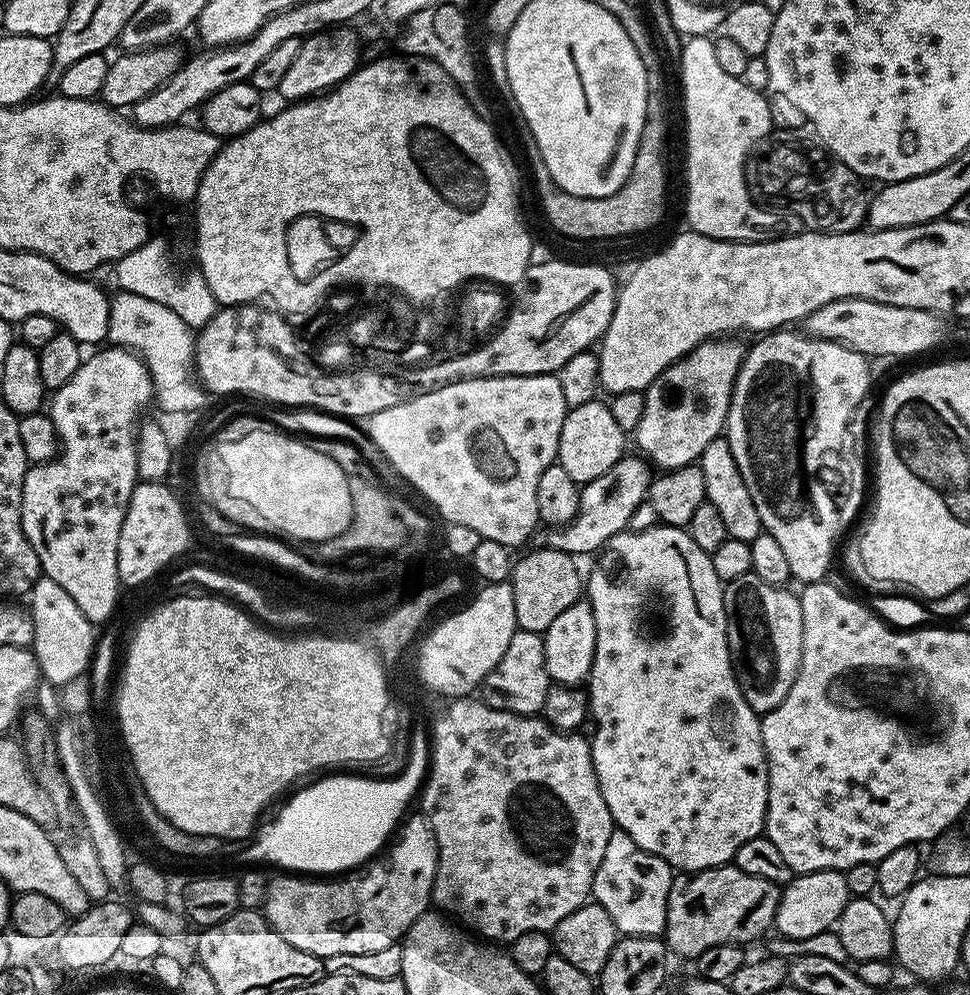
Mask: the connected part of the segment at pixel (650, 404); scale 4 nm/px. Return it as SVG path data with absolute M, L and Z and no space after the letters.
M717 338L702 342L673 362L646 389L642 422L638 422L634 433L643 459L660 470L695 464L702 450L725 431L732 391L746 351L746 344L740 340L743 339Z

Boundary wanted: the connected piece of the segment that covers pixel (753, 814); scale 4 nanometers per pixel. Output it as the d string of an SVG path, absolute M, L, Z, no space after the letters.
M659 522L654 527L647 528L641 532L625 530L618 533L617 536L608 540L606 547L599 553L598 559L600 561L597 562L596 569L589 576L587 573L586 576L586 599L588 605L594 610L594 626L596 627L596 653L592 659L591 673L586 680L586 693L590 701L591 719L596 719L596 733L590 736L592 765L596 771L598 786L602 790L602 798L606 798L606 806L612 815L613 825L619 831L630 834L630 838L634 838L634 842L638 842L638 846L642 846L642 850L662 858L673 870L679 870L681 873L695 874L697 872L704 872L708 868L719 868L727 865L729 862L735 861L738 854L738 846L742 846L742 842L750 842L750 838L759 836L765 831L764 820L768 817L768 755L764 753L764 743L760 733L761 717L746 702L746 698L740 689L740 683L736 680L736 671L732 668L732 655L728 649L728 623L726 622L726 610L724 609L724 584L718 578L718 574L714 574L711 555L704 552L702 546L697 546L694 543L694 538L690 538L687 530L672 528L668 524Z

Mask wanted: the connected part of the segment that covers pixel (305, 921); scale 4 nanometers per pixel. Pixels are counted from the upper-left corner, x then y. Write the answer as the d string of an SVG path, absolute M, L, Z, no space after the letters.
M423 815L411 816L403 821L383 854L351 874L339 878L273 875L262 909L268 925L282 934L290 946L321 958L334 954L374 954L374 950L397 943L409 926L429 911L438 866L438 846L432 828Z

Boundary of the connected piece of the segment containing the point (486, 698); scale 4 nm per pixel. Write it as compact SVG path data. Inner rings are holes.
M517 630L510 638L510 646L506 646L506 654L502 654L498 666L494 666L494 670L490 670L484 679L482 699L485 704L503 712L534 716L543 709L549 687L543 635Z

